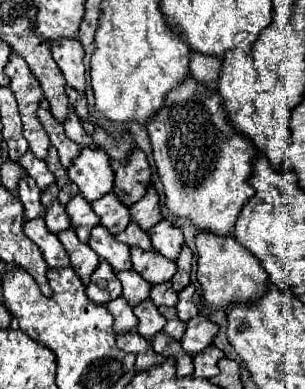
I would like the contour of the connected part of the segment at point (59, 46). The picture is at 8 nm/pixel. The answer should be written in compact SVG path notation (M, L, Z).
M63 40L51 42L51 52L61 68L67 86L75 88L77 92L85 92L85 66L83 66L83 46L79 40Z

